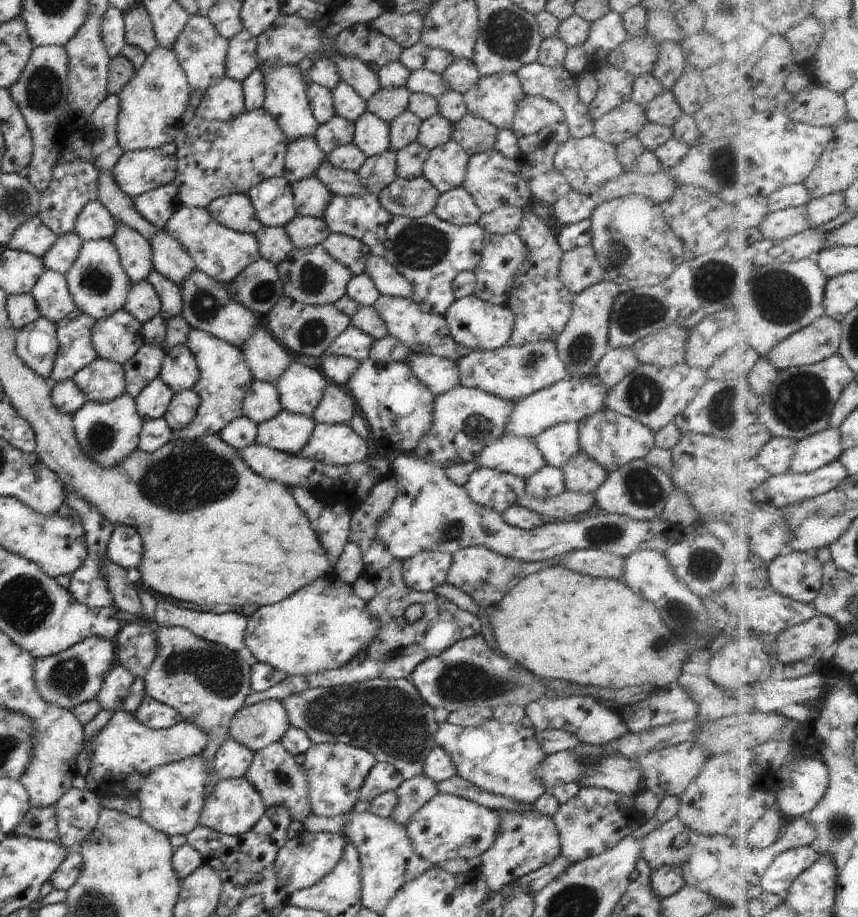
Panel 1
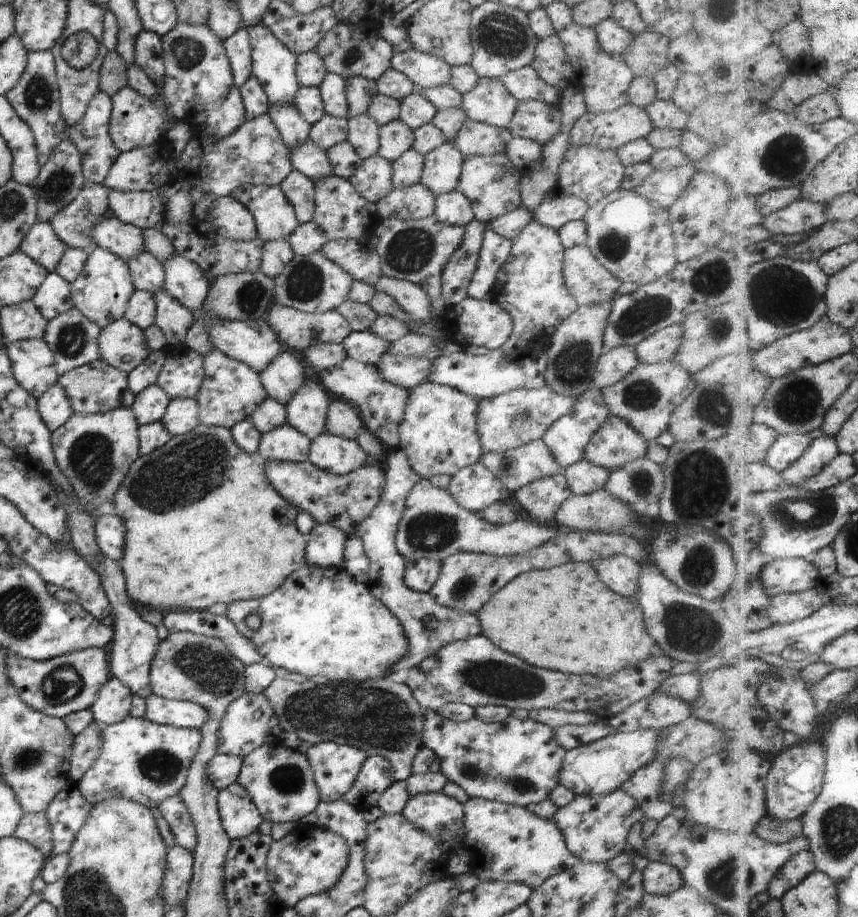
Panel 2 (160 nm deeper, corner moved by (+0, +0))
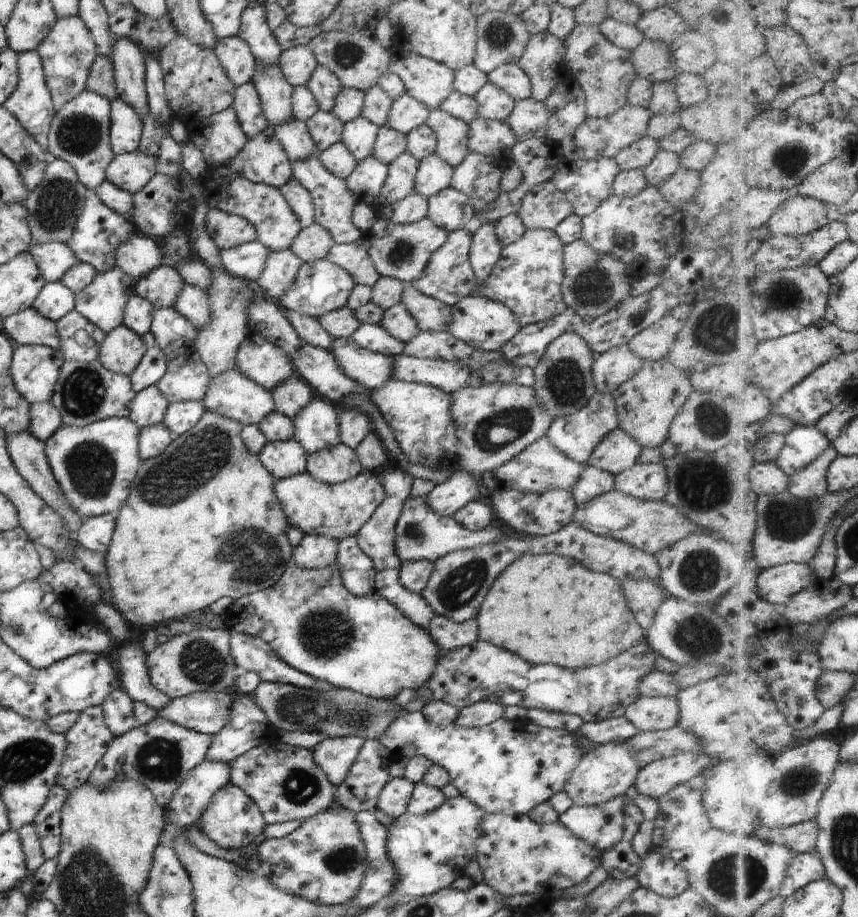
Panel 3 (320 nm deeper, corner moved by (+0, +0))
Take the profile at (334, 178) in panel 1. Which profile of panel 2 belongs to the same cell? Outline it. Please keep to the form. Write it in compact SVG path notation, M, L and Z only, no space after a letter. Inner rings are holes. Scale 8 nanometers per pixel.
M310 140L292 148L290 161L293 169L302 172L312 180L322 180L322 178L334 176L326 150L314 145Z

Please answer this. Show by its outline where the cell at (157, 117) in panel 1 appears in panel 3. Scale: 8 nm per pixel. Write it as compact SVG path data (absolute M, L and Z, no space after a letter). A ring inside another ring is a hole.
M119 97L111 101L109 140L115 156L138 151L142 128L143 122L130 104Z

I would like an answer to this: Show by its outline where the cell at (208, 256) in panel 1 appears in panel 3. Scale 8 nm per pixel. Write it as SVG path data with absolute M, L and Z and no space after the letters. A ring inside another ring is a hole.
M259 241L248 242L235 248L220 250L222 268L232 275L258 281L264 272L264 264L270 251Z

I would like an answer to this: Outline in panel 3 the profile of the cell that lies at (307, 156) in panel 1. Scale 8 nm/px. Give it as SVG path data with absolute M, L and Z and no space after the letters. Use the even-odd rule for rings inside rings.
M256 66L253 80L256 86L263 111L270 127L278 126L282 122L294 120L292 114L291 96L293 87L288 84L279 66Z

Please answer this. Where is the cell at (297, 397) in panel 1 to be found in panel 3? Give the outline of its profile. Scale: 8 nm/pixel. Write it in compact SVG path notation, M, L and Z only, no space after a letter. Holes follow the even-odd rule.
M312 398L293 422L294 439L308 454L341 444L336 410L324 399Z

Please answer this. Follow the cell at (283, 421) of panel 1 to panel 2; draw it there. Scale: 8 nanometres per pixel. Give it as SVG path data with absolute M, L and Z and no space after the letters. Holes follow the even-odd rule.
M282 424L270 432L261 434L259 448L264 460L278 462L309 461L311 441L306 434L295 430L290 424Z

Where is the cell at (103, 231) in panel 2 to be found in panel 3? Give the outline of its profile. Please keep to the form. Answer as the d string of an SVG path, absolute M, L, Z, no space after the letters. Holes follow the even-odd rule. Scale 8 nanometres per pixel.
M136 231L114 250L114 260L118 268L134 279L146 276L162 264L158 244L141 232L136 234Z

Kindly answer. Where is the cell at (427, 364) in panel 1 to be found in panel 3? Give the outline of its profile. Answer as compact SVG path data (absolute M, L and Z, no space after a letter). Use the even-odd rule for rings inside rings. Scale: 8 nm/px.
M351 338L334 339L330 351L334 354L338 366L342 366L342 370L346 372L346 376L354 378L356 383L360 382L370 390L392 380L392 358L396 370L394 356L384 356L358 348Z

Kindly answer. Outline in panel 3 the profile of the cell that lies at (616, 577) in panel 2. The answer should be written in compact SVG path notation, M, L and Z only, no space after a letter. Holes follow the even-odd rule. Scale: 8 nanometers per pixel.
M620 579L619 581L626 592L628 606L637 623L645 631L648 630L655 621L654 617L666 593L659 584L646 579Z

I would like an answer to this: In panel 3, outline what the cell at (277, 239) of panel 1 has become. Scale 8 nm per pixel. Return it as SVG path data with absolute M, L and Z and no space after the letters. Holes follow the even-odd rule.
M291 249L270 251L264 264L264 272L257 281L259 287L266 292L266 296L281 298L292 286L296 272L302 264Z

